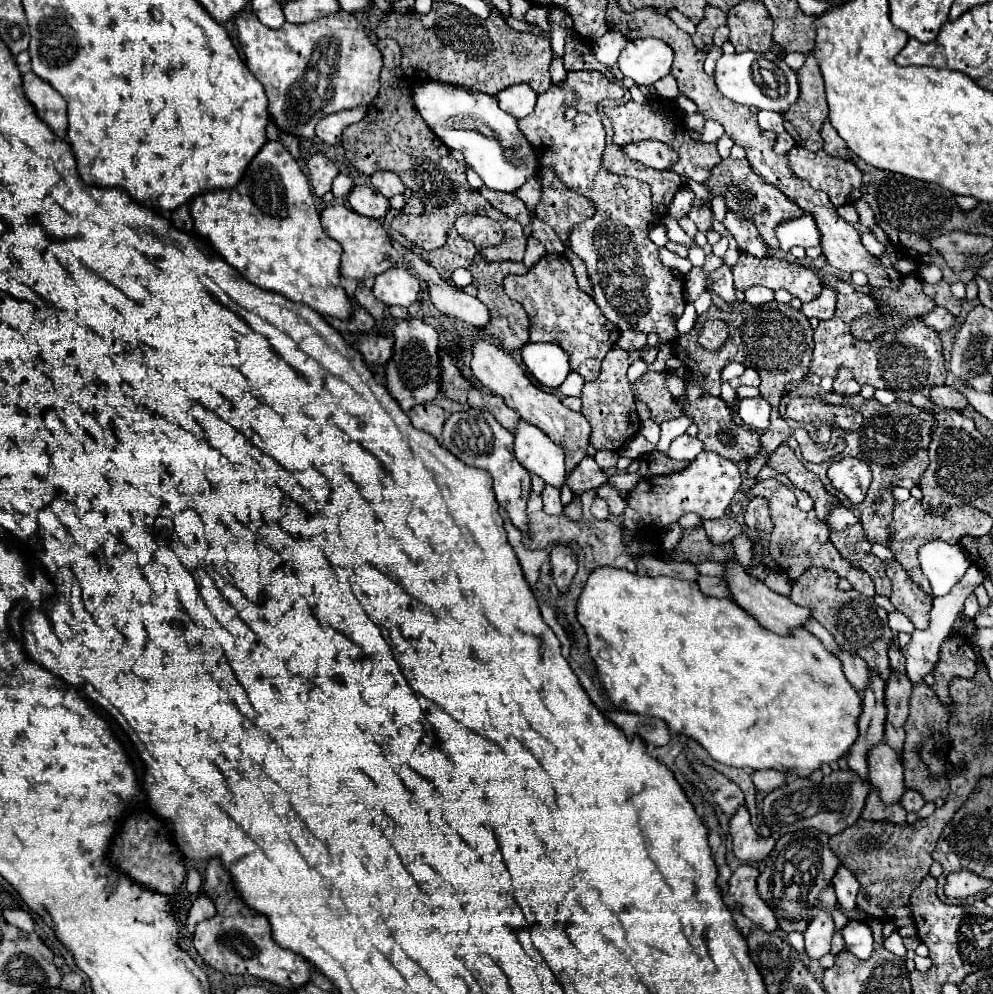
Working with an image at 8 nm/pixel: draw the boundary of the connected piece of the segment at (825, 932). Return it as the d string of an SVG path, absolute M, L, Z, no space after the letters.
M822 910L806 928L804 940L806 940L806 952L812 960L820 960L824 954L830 952L830 942L836 926L832 920L830 910Z

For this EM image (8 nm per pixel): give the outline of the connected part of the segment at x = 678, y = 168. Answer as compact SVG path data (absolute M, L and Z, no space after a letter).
M654 98L650 100L650 106L646 104L638 104L634 100L630 100L628 104L616 106L616 108L604 108L604 114L614 122L614 142L618 146L626 146L630 142L638 142L638 140L660 140L668 146L672 146L672 150L678 152L678 160L668 168L684 178L692 178L696 182L704 182L710 176L712 166L716 166L720 162L720 154L716 150L714 142L704 142L702 136L698 132L690 132L684 128L684 112L678 112L678 108L674 106L672 100L668 98Z

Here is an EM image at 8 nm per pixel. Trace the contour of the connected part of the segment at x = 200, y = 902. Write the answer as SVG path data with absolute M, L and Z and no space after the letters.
M200 894L200 896L192 902L192 906L190 906L190 910L188 910L188 916L186 916L186 920L184 920L184 930L186 930L188 938L190 938L190 940L194 938L196 922L206 920L206 918L212 918L212 916L214 916L214 904L212 904L212 900L208 900L204 894Z

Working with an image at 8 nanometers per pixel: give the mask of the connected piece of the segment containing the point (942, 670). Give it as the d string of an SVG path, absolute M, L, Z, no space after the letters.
M954 632L952 636L948 636L940 648L940 660L934 668L934 692L940 698L940 702L946 706L946 710L952 714L952 702L948 698L948 682L954 676L962 676L962 678L974 678L976 674L976 654L972 650L970 640L958 632Z

